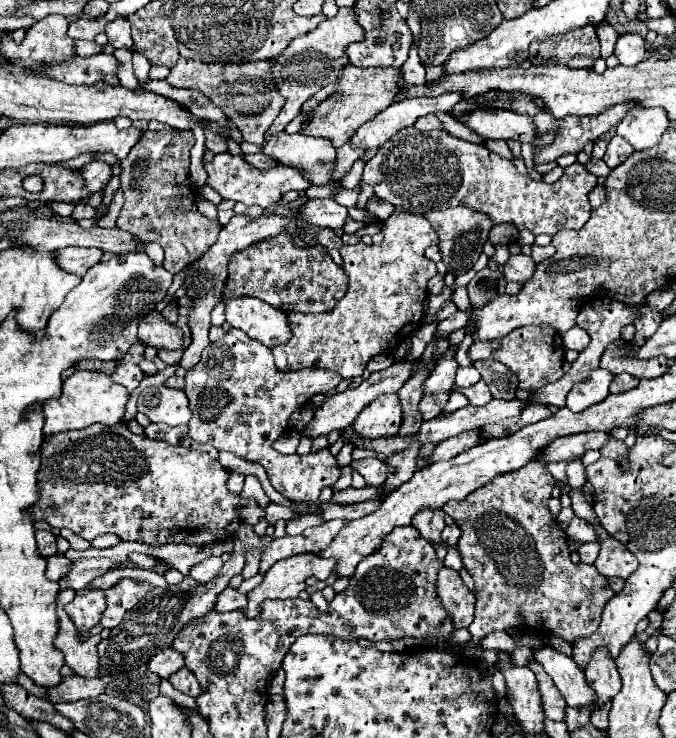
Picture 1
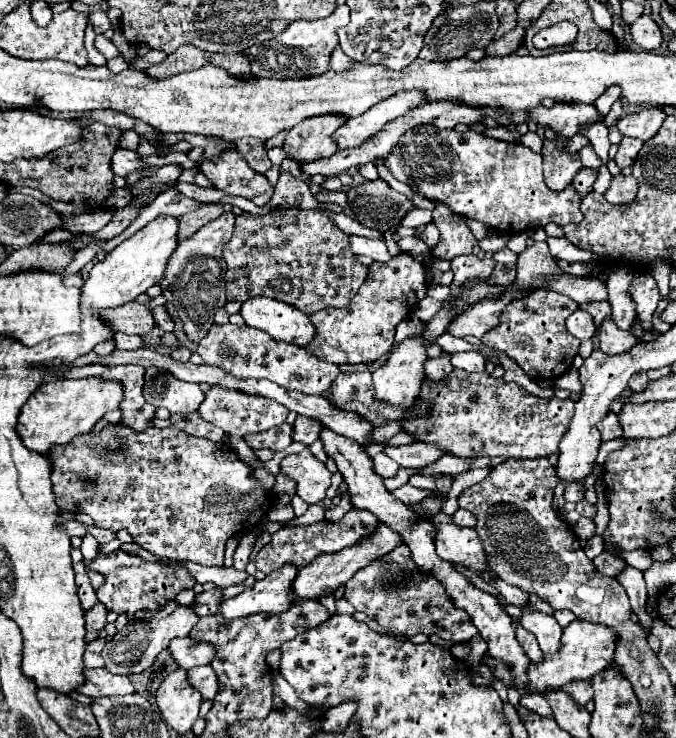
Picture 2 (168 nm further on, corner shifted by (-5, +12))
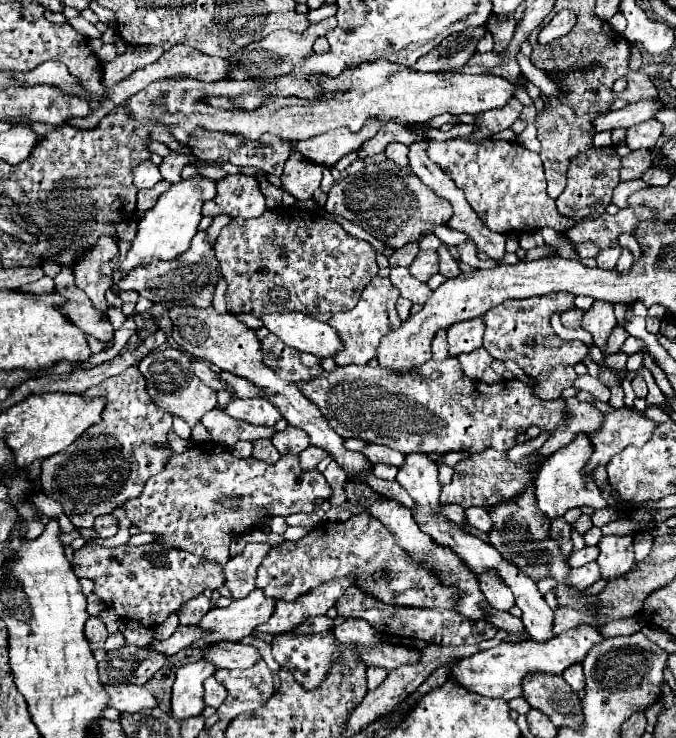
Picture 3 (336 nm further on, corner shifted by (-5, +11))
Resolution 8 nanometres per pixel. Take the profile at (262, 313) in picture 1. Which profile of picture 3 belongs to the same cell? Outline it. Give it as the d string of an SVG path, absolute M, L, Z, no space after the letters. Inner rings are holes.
M264 313L260 319L264 327L284 345L290 345L298 351L312 353L320 359L332 357L332 353L340 351L340 339L336 337L336 331L328 323L312 319L306 313Z

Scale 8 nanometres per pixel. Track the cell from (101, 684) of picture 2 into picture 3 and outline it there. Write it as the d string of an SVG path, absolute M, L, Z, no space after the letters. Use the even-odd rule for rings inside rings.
M132 683L106 685L106 691L110 695L108 705L122 713L136 713L140 709L156 705L156 699L152 697L152 693L140 685L132 685Z

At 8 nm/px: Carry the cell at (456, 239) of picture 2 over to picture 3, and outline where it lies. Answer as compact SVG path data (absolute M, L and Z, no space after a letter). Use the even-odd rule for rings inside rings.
M420 251L414 259L414 263L410 265L410 273L416 279L426 283L432 275L438 273L438 253L436 251Z

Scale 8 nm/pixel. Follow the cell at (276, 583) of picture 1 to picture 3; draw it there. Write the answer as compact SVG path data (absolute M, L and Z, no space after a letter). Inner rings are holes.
M254 589L244 599L234 599L224 609L210 609L210 613L198 623L212 631L212 637L194 641L192 647L210 645L212 641L240 641L248 637L260 623L268 621L274 611L274 599L266 597L262 589Z

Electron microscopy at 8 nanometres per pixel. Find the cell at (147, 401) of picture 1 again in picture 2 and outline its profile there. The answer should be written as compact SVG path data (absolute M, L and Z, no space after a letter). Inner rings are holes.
M146 368L144 380L146 402L158 408L166 408L172 414L196 412L204 400L204 392L198 384L182 382L160 368Z

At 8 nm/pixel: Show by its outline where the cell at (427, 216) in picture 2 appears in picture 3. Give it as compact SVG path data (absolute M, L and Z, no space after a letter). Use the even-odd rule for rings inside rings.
M437 226L434 229L434 234L444 243L449 246L456 246L464 241L470 239L469 235L462 233L453 229L450 229L448 226Z

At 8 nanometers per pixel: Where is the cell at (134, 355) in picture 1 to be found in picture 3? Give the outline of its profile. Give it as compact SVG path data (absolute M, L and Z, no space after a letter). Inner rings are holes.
M136 365L116 377L108 377L96 387L86 389L86 397L104 395L108 399L102 423L92 425L68 449L48 457L42 463L40 481L52 499L56 499L74 527L92 527L98 515L120 507L128 497L138 497L148 477L156 475L168 453L156 445L168 445L166 433L172 429L172 417L158 409L146 391L146 381Z

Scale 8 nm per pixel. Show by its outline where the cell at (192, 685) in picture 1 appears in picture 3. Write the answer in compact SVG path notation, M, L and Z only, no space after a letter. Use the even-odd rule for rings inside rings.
M208 677L206 681L204 681L204 701L206 701L206 705L210 705L210 707L220 707L222 705L222 701L226 699L226 689L224 689L224 685L222 683L218 683L214 677Z

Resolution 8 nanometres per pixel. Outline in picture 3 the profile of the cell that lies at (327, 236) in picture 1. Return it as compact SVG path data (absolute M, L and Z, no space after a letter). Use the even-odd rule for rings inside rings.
M400 265L390 267L390 277L392 277L392 283L396 283L396 287L400 289L402 297L410 299L412 303L422 303L424 305L428 301L428 297L434 293L426 283L412 277L406 267L400 267Z

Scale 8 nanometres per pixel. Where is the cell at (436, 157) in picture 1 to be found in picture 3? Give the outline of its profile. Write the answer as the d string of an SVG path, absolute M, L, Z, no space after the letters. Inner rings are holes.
M428 139L426 153L456 183L456 187L460 187L464 191L470 207L480 215L480 219L486 223L486 227L490 231L508 235L508 233L526 233L532 229L552 227L558 233L564 233L566 229L570 229L576 223L574 219L560 215L556 209L556 201L548 197L540 155L534 151L528 151L526 147L522 147L518 143L494 141L494 139L478 141L478 143L468 141L468 139L446 139L446 141Z

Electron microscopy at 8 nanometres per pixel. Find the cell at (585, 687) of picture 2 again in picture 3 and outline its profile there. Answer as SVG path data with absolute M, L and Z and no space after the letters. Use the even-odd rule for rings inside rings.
M572 665L572 669L564 671L564 681L572 687L572 691L584 691L586 689L586 681L584 681L584 673L582 673L582 665Z

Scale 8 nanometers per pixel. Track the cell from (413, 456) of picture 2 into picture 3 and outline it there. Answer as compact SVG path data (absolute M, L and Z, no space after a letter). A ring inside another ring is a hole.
M368 445L368 447L364 447L362 453L374 465L376 463L386 463L386 465L394 465L394 467L400 467L404 463L404 457L406 457L404 453L398 453L398 451L390 449L390 447L384 447L384 445Z

